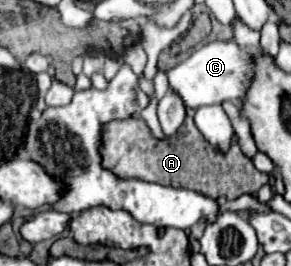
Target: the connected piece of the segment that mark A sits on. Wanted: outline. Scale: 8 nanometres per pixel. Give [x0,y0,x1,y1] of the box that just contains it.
[102,118,270,200]

